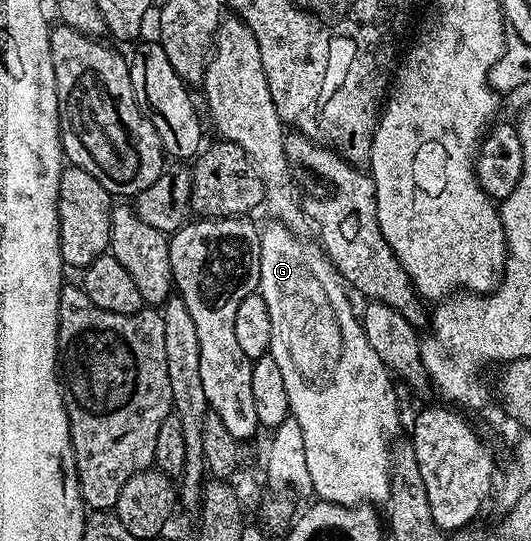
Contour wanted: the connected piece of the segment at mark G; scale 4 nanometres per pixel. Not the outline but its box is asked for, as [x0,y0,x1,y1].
[257,222,399,508]

